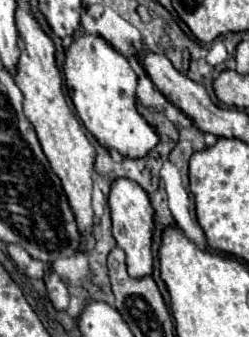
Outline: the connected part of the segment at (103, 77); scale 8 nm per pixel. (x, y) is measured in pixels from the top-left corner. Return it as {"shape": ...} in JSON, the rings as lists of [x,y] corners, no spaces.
{"shape":[[[81,33],[73,41],[65,57],[65,83],[85,129],[103,147],[115,149],[129,159],[141,159],[157,147],[157,127],[147,123],[145,117],[137,111],[137,75],[131,69],[129,61],[105,39]]]}

